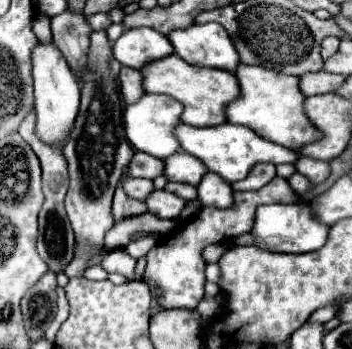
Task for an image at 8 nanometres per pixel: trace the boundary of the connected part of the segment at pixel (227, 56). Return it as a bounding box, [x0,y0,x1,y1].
[166,23,240,71]

